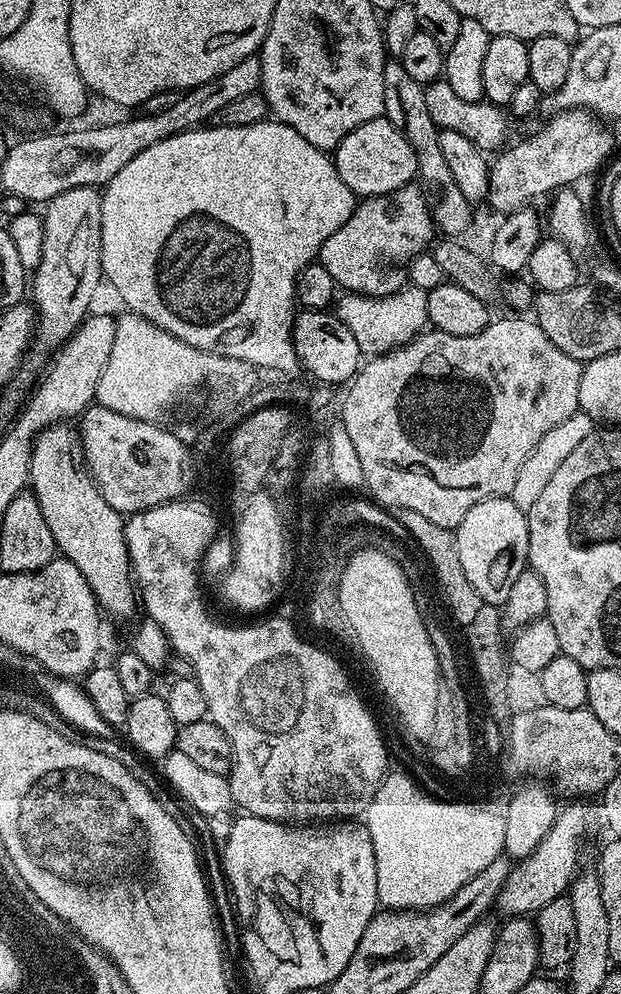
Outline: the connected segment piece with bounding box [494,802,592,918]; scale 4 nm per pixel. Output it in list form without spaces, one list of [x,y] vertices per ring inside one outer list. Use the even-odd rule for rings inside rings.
[[[568,802],[565,808],[563,805],[557,811],[554,826],[550,826],[550,834],[538,842],[536,849],[525,860],[513,867],[494,905],[495,911],[501,912],[501,917],[527,917],[540,912],[546,902],[554,902],[554,898],[567,893],[581,871],[580,836],[586,835],[592,828],[592,808],[584,803],[588,802]]]

